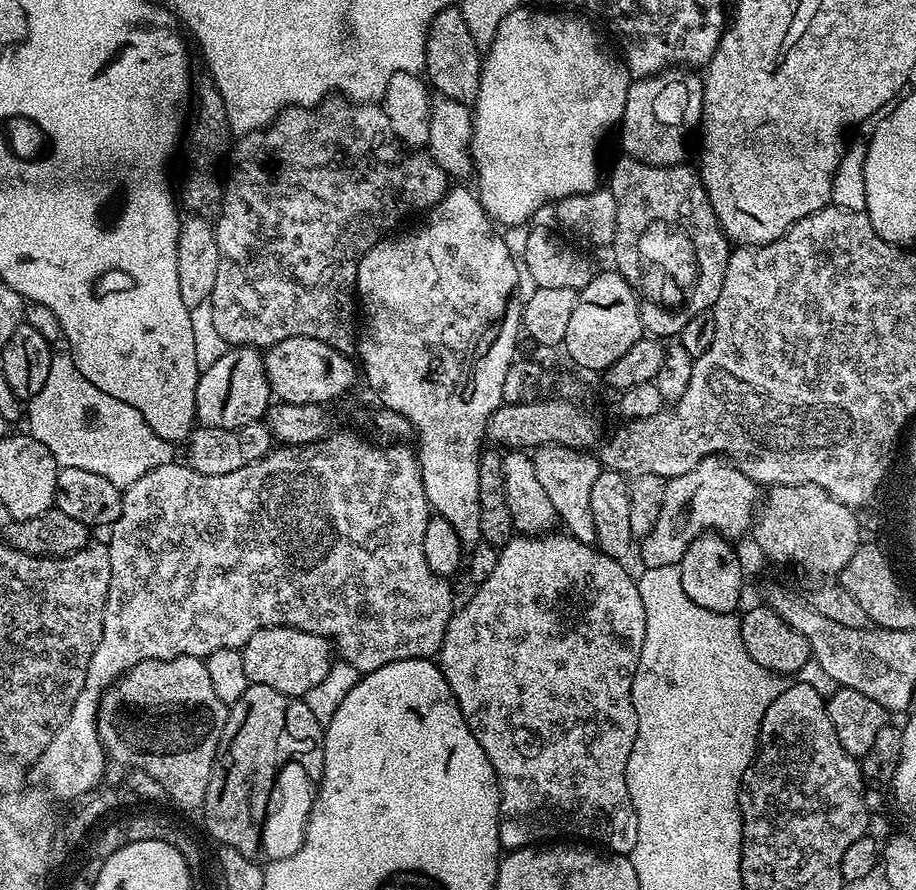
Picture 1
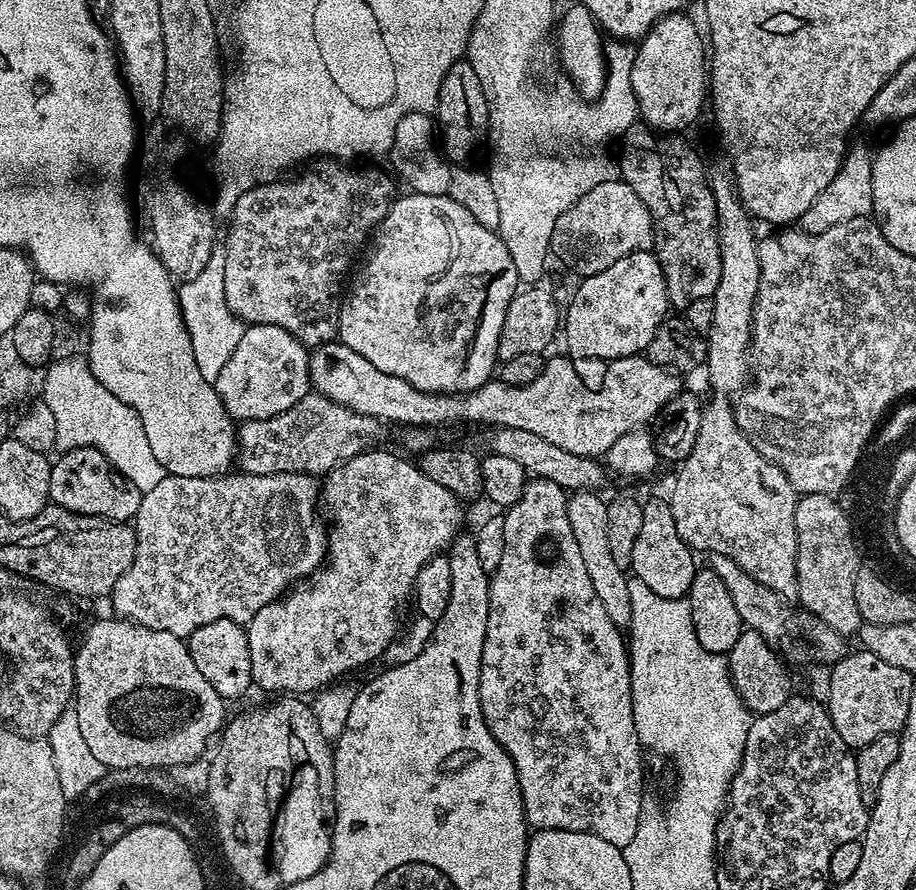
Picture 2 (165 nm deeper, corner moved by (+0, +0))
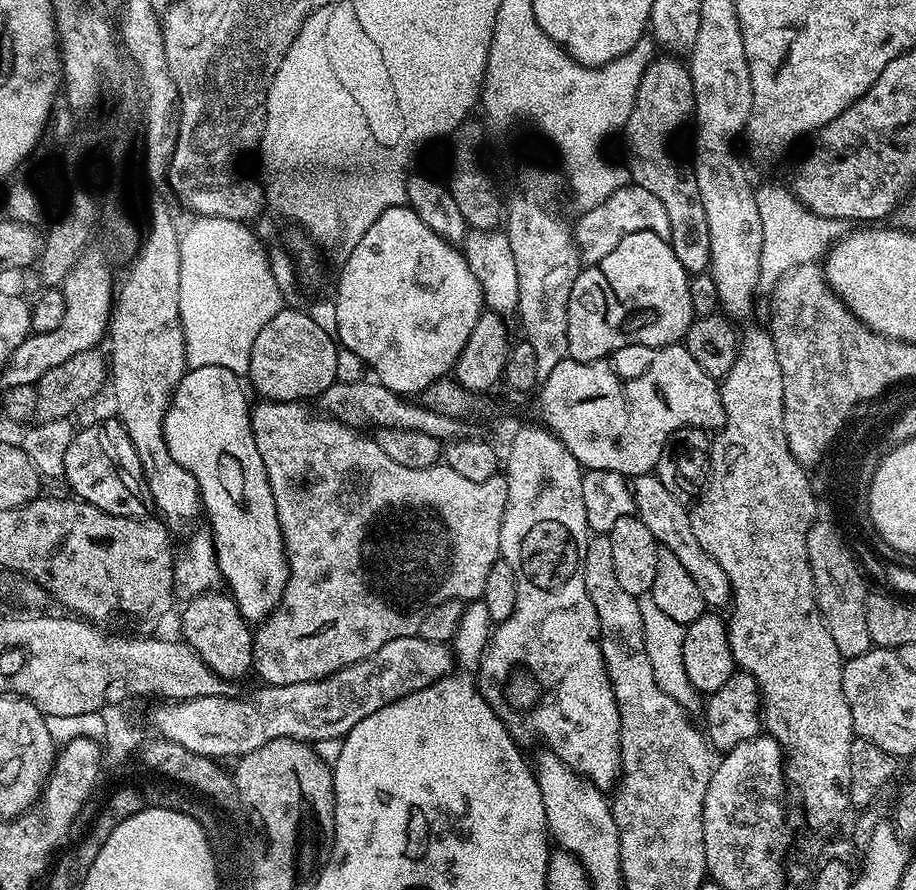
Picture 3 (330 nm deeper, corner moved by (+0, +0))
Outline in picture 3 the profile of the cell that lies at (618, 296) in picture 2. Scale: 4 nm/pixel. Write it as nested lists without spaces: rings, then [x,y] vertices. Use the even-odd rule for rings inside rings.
[[[638,230],[634,234],[626,234],[626,238],[622,238],[622,242],[618,242],[618,246],[614,246],[614,250],[610,250],[610,254],[606,254],[606,258],[602,258],[597,264],[581,267],[578,278],[574,282],[574,290],[570,290],[570,302],[568,303],[569,357],[573,360],[581,360],[585,364],[591,360],[600,360],[602,356],[608,356],[610,353],[617,352],[620,348],[625,348],[631,344],[641,344],[651,348],[664,348],[668,344],[681,343],[694,319],[694,313],[690,306],[689,279],[690,274],[684,269],[682,262],[678,262],[678,258],[674,254],[669,241],[663,240],[658,234],[647,232],[646,230]]]

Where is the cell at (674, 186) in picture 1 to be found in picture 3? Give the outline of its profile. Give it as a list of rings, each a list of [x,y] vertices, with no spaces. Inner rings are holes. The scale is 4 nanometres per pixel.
[[[672,54],[657,55],[646,66],[642,82],[638,82],[638,94],[634,98],[634,110],[626,122],[622,141],[628,147],[626,165],[631,183],[637,188],[650,190],[666,206],[670,217],[671,246],[678,262],[689,274],[708,272],[712,263],[710,254],[710,230],[706,226],[706,210],[702,210],[702,194],[698,194],[698,182],[692,173],[691,163],[680,161],[672,149],[672,139],[684,123],[693,119],[694,86],[687,63]]]

